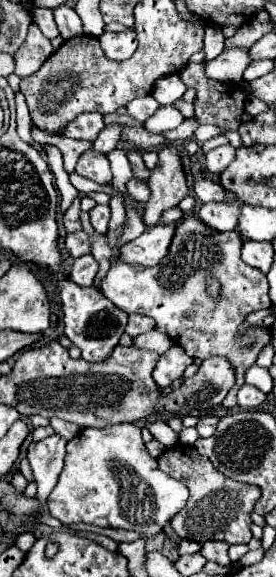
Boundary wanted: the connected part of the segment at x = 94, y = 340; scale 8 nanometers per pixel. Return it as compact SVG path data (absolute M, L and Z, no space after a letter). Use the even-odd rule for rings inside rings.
M58 275L58 283L60 283L60 297L62 297L62 311L66 315L64 321L66 337L82 351L82 357L88 363L106 361L126 329L128 315L122 309L114 309L114 303L106 301L106 297L102 297L102 293L98 293L96 287L82 289L72 281L66 281L64 275Z

